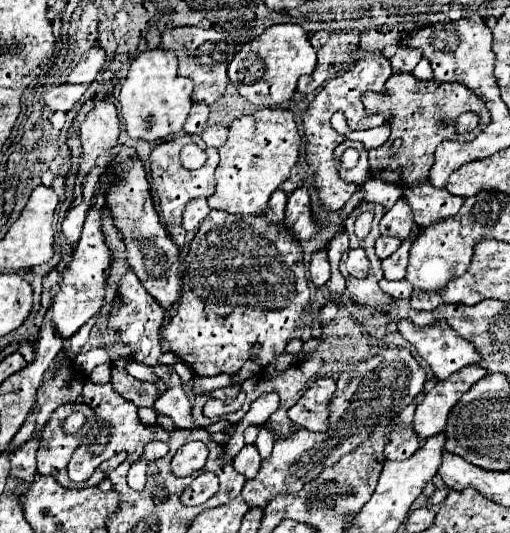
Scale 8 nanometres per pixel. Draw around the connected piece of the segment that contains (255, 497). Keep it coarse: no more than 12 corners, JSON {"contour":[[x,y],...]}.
{"contour":[[387,347],[341,373],[329,429],[277,437],[245,503],[297,493],[423,391],[427,371]]}

